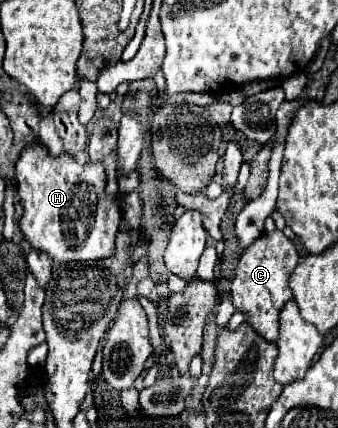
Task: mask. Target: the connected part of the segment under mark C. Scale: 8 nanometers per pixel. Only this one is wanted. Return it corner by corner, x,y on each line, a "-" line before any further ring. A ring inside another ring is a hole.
280,230
274,232
264,232
260,238
250,244
240,260
238,268
234,272
232,280
232,304
236,310
242,310
246,314
246,322
260,332
268,342
278,340
278,318
282,306
292,298
292,290
288,286
288,276
298,264
298,252
292,240
288,240

